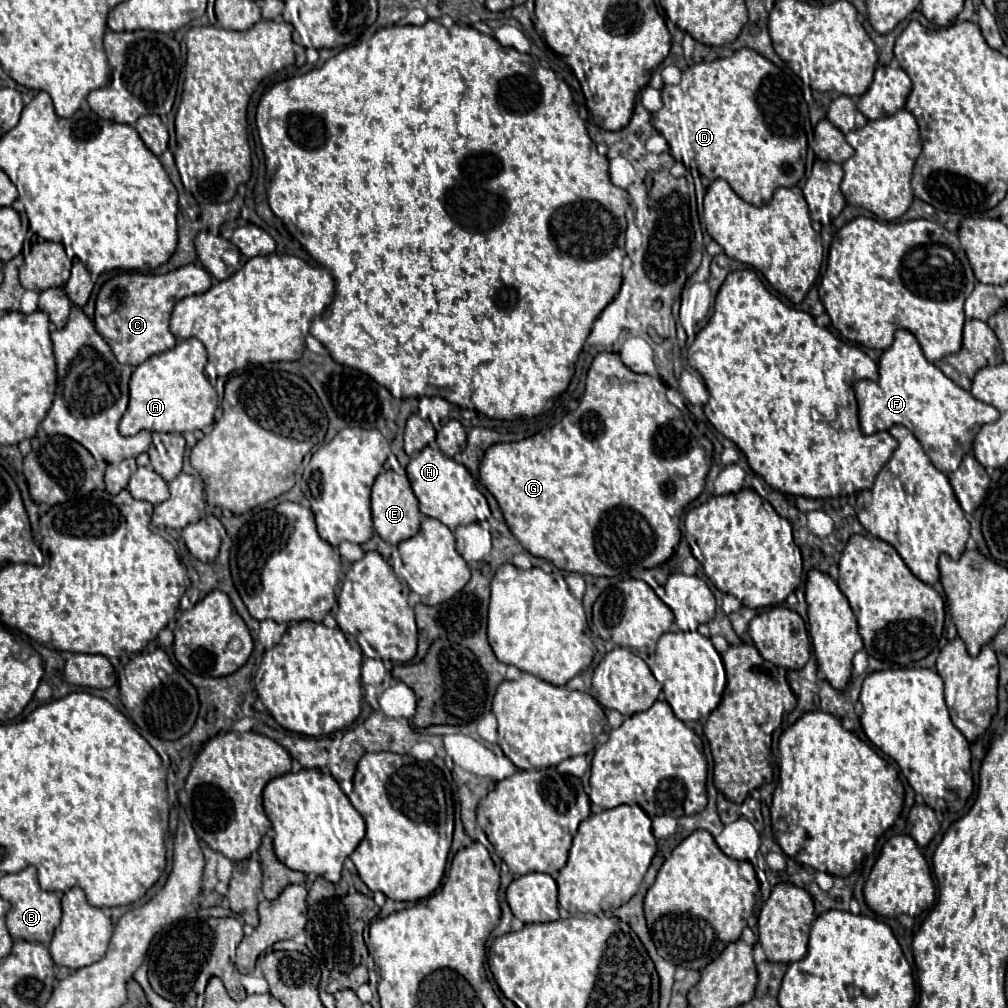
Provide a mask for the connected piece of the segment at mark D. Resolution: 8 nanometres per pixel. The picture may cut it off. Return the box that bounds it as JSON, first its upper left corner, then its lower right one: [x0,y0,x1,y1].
[653,47,809,207]

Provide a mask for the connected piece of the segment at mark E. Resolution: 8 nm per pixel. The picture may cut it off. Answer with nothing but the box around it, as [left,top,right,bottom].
[371,471,421,545]

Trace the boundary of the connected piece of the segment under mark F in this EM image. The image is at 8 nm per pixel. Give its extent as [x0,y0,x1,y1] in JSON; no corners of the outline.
[853,329,999,473]

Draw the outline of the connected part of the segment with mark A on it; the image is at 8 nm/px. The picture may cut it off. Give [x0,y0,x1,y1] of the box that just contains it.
[119,337,217,435]

